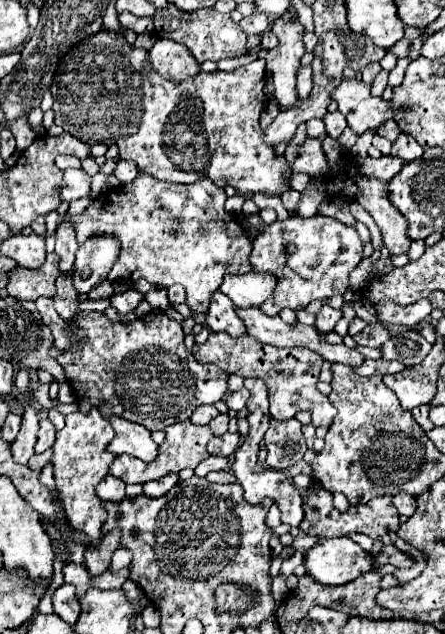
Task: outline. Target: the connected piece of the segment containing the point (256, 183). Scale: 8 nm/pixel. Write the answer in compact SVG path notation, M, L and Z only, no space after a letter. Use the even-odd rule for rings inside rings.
M99 31L97 35L87 37L87 55L79 53L81 51L69 51L65 65L59 65L53 77L51 93L55 99L55 125L63 127L65 133L79 137L87 145L117 145L123 159L133 161L141 173L149 173L157 179L193 183L201 177L209 177L215 185L231 185L243 195L257 191L281 195L289 189L289 179L281 177L287 161L285 157L275 157L275 149L263 143L263 129L259 127L259 115L267 105L267 95L263 93L263 59L257 59L231 73L201 71L187 81L169 81L151 69L147 49L129 45L125 37L115 31Z

